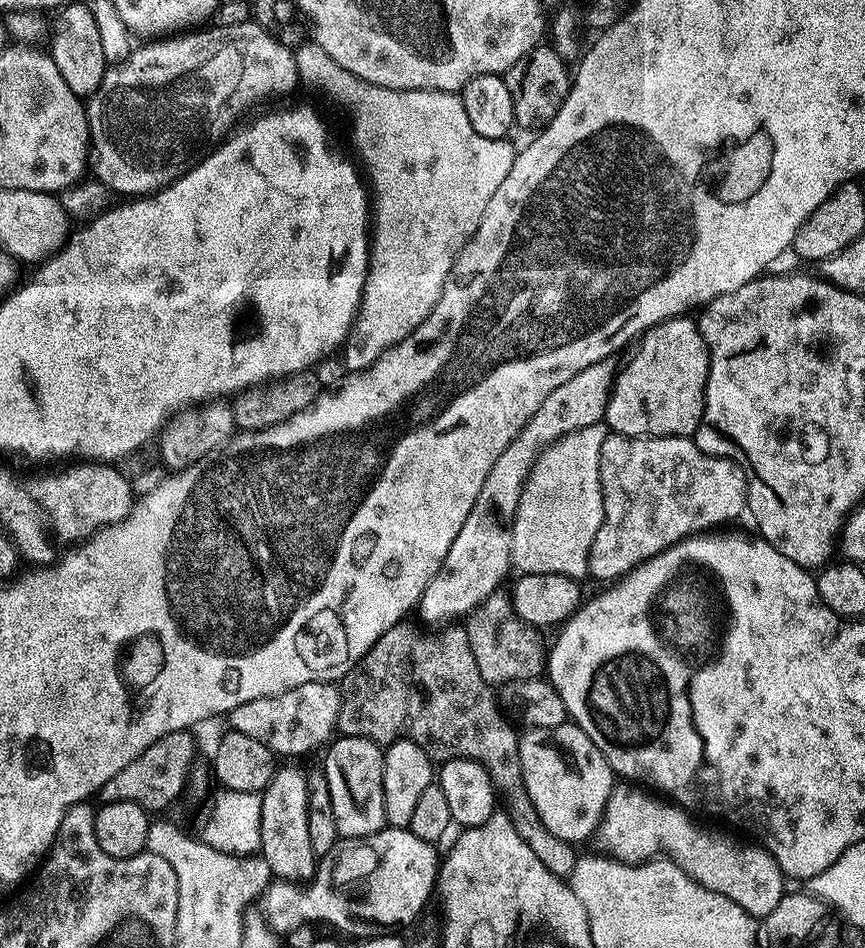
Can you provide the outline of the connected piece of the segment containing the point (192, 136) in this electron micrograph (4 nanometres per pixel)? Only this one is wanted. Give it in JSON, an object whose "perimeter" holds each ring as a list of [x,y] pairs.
{"perimeter":[[[245,22],[235,24],[229,28],[212,26],[209,32],[198,32],[202,30],[192,30],[187,34],[176,34],[171,38],[156,38],[151,42],[144,42],[141,46],[133,47],[132,52],[124,61],[119,64],[111,65],[105,71],[102,82],[98,90],[87,97],[86,107],[88,109],[88,162],[90,172],[101,184],[108,187],[109,193],[116,194],[121,192],[124,198],[139,198],[150,196],[153,192],[159,192],[168,184],[174,183],[179,176],[184,176],[192,169],[193,164],[197,163],[213,146],[220,143],[237,127],[240,115],[244,108],[251,104],[256,104],[259,100],[264,100],[267,96],[280,96],[283,92],[291,90],[298,84],[298,73],[296,70],[296,57],[293,49],[283,44],[269,29],[255,22]]]}

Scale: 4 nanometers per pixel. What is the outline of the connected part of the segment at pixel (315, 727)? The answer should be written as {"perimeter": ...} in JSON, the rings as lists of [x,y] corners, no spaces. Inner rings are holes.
{"perimeter":[[[326,680],[306,682],[302,686],[294,686],[290,690],[286,690],[282,694],[254,698],[254,702],[242,702],[242,706],[238,706],[230,714],[231,727],[242,734],[250,734],[250,738],[262,742],[262,746],[269,748],[277,757],[300,758],[296,756],[304,756],[307,752],[314,751],[315,748],[323,749],[333,739],[340,722],[341,701],[341,689],[335,683]]]}

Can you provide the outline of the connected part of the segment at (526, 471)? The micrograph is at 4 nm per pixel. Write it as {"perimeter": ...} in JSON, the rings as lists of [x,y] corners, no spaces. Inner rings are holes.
{"perimeter":[[[611,359],[603,360],[597,364],[586,366],[586,370],[578,370],[570,382],[562,382],[558,390],[550,390],[546,402],[534,410],[534,418],[522,426],[522,430],[498,454],[498,462],[494,462],[494,467],[490,469],[490,474],[486,474],[486,482],[482,482],[482,491],[478,494],[478,502],[474,502],[474,510],[470,510],[470,515],[466,517],[466,522],[462,522],[462,530],[458,530],[458,538],[450,546],[438,574],[426,586],[418,605],[418,613],[428,624],[440,624],[436,626],[448,626],[459,618],[467,617],[469,612],[479,607],[486,597],[494,594],[501,587],[500,583],[507,578],[508,572],[512,568],[512,527],[514,518],[518,510],[518,502],[524,493],[524,483],[528,480],[532,467],[536,465],[536,457],[550,447],[556,440],[561,440],[566,434],[574,430],[586,430],[586,426],[594,426],[604,420],[604,408],[608,405],[608,393],[612,390],[614,379],[614,367]]]}

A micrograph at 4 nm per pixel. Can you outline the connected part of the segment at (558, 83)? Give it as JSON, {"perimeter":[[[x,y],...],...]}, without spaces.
{"perimeter":[[[539,44],[531,49],[506,73],[510,98],[514,98],[515,127],[543,130],[558,114],[562,102],[566,102],[568,89],[571,88],[573,77],[570,68],[556,51],[546,44]]]}

